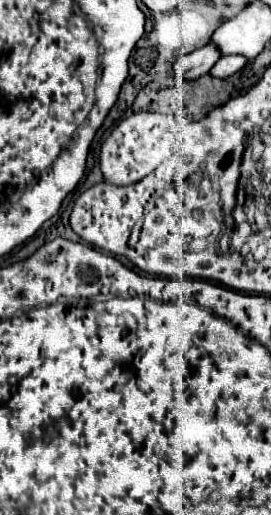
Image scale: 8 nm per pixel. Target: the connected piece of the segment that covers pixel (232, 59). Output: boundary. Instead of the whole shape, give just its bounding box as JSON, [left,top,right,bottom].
[210,55,248,79]

